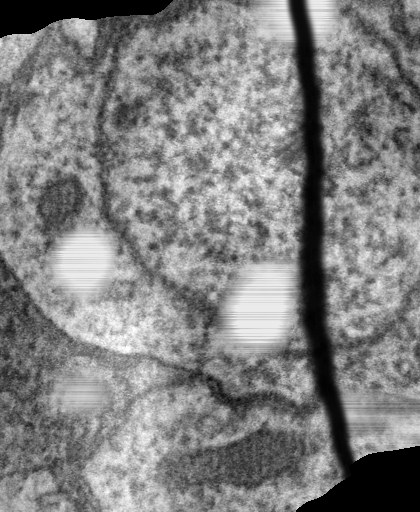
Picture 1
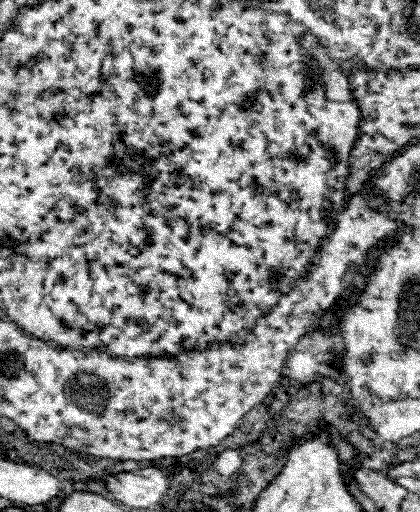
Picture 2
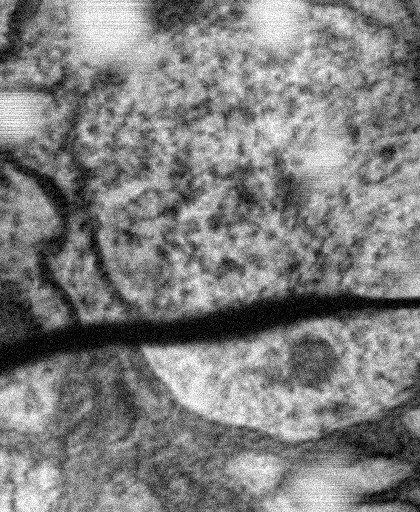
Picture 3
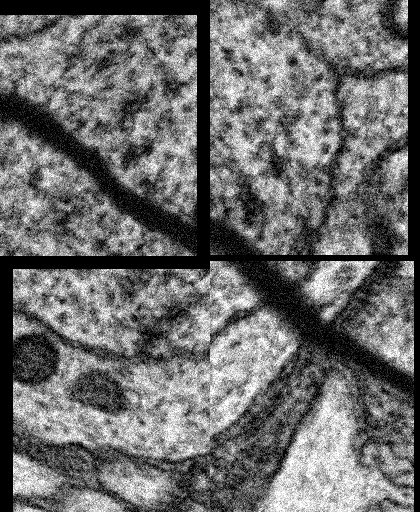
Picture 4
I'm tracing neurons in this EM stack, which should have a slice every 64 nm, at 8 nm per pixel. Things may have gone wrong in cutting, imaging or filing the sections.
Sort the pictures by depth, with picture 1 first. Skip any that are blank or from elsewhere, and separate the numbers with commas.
1, 3, 2, 4

